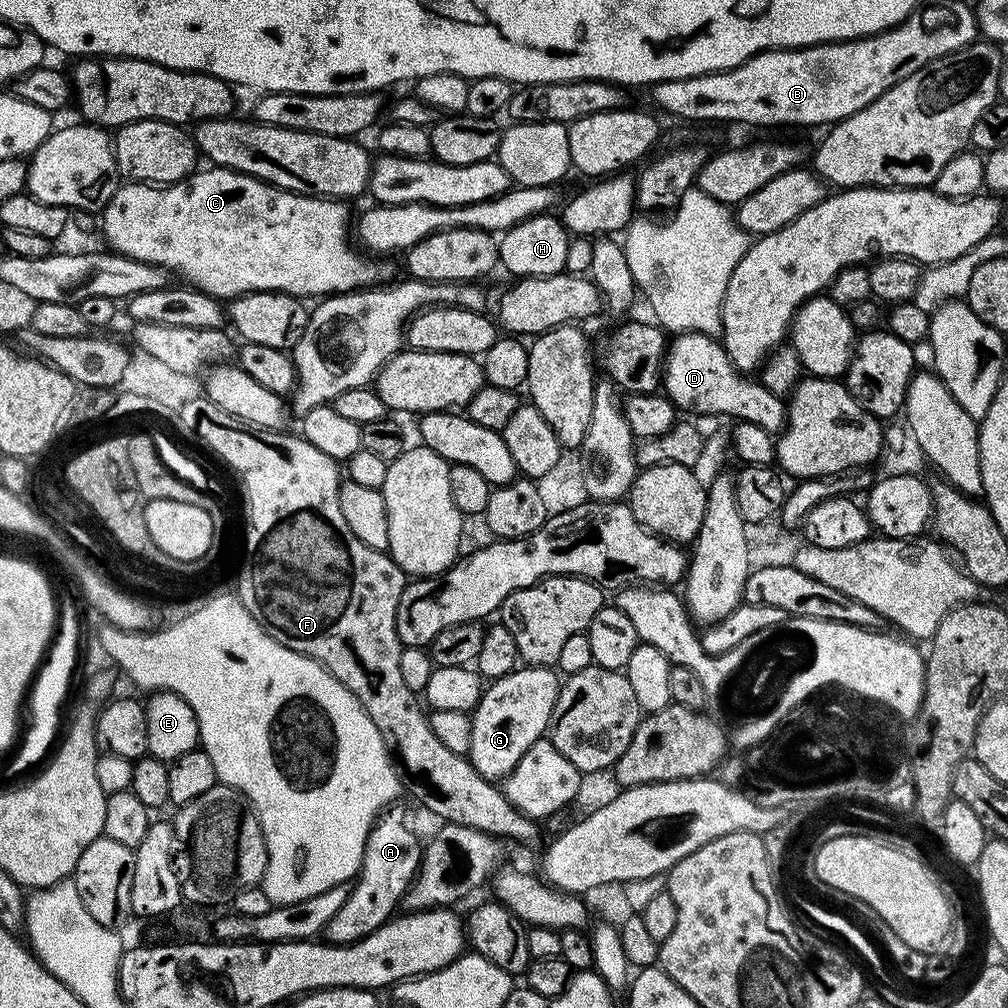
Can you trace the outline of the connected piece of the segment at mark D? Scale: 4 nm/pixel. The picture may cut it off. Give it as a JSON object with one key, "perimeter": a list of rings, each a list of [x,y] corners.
{"perimeter":[[[682,332],[673,340],[676,341],[667,345],[662,365],[662,388],[677,409],[693,408],[696,412],[721,412],[724,416],[736,416],[737,421],[745,420],[754,426],[762,426],[773,434],[779,434],[787,428],[788,410],[785,401],[766,390],[759,379],[737,370],[719,339],[701,336],[699,332]]]}

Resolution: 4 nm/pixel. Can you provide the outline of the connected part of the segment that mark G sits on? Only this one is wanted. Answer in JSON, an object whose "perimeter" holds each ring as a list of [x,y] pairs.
{"perimeter":[[[520,666],[485,687],[484,695],[471,713],[472,732],[468,736],[467,757],[478,774],[500,782],[512,773],[522,754],[547,733],[561,683],[561,677],[551,667]]]}

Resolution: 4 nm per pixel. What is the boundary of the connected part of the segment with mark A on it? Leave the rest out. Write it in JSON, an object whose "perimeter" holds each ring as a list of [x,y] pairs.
{"perimeter":[[[389,807],[377,816],[366,838],[364,857],[354,877],[350,898],[342,902],[342,910],[330,918],[322,933],[323,939],[329,944],[353,944],[374,934],[378,926],[397,915],[404,896],[412,887],[420,867],[422,840],[416,837],[415,830],[408,825],[407,814],[396,807]]]}

